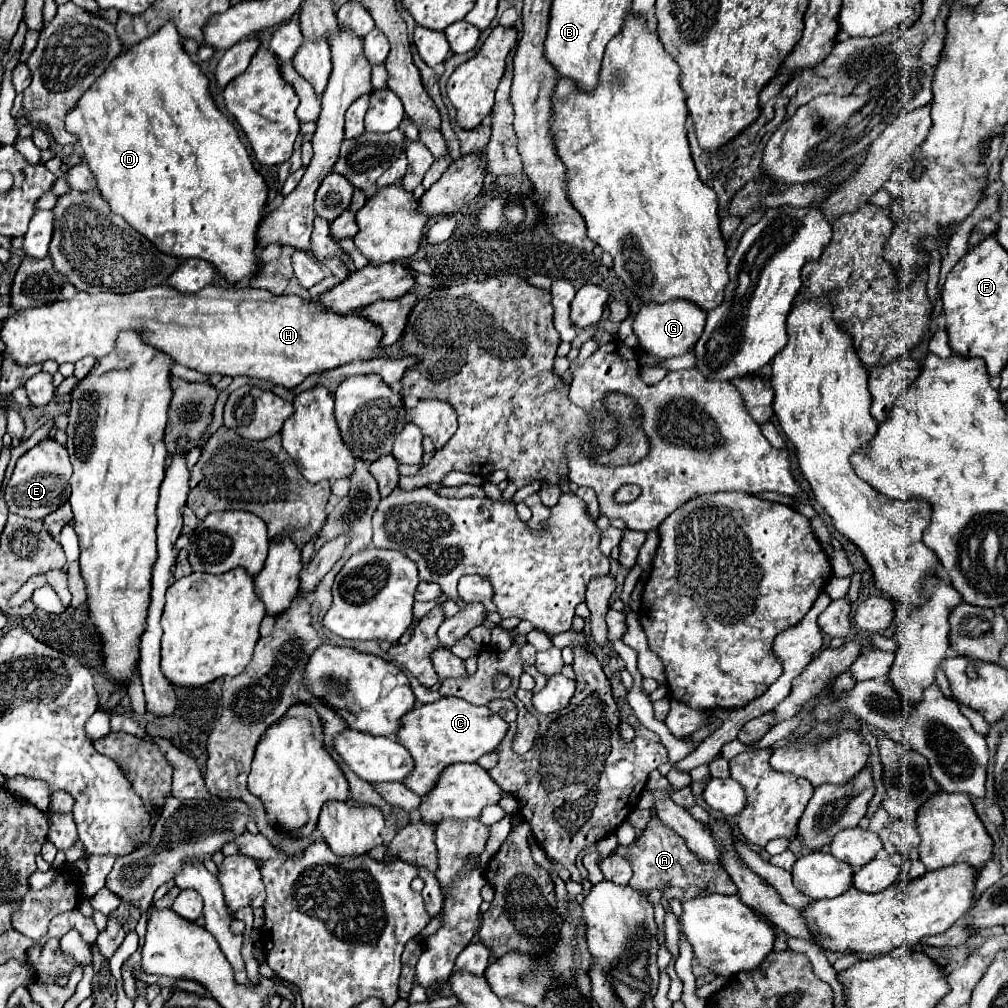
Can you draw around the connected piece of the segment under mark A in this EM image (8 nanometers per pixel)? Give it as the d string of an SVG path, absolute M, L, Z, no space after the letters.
M652 811L652 817L642 831L642 835L632 843L632 845L618 845L614 855L622 855L630 865L632 865L632 879L630 885L640 889L640 891L652 891L660 889L664 899L678 899L678 901L688 901L694 899L696 895L712 895L712 893L722 893L722 895L736 895L736 885L732 883L730 875L726 875L722 865L708 865L696 859L676 831L670 827L664 827L660 819L656 819L656 811Z

